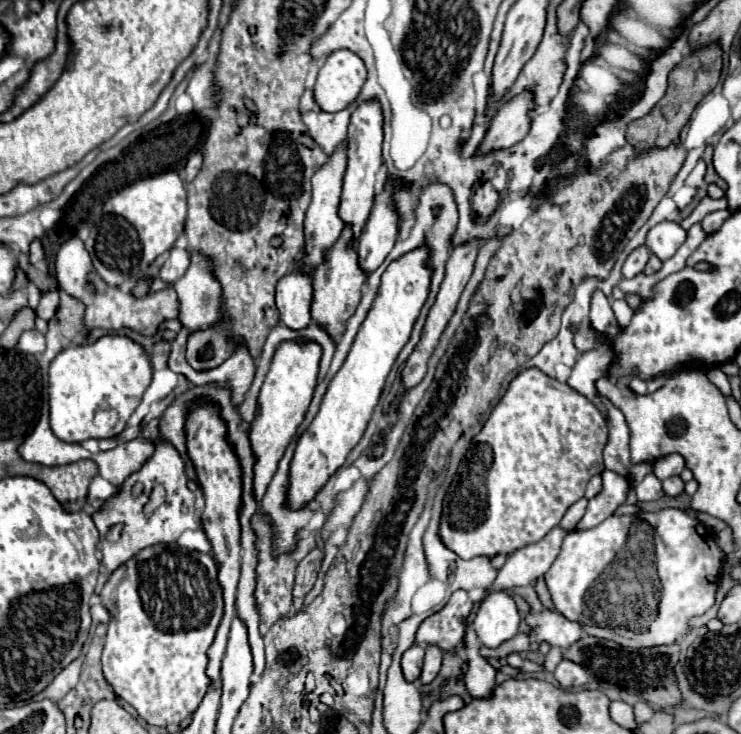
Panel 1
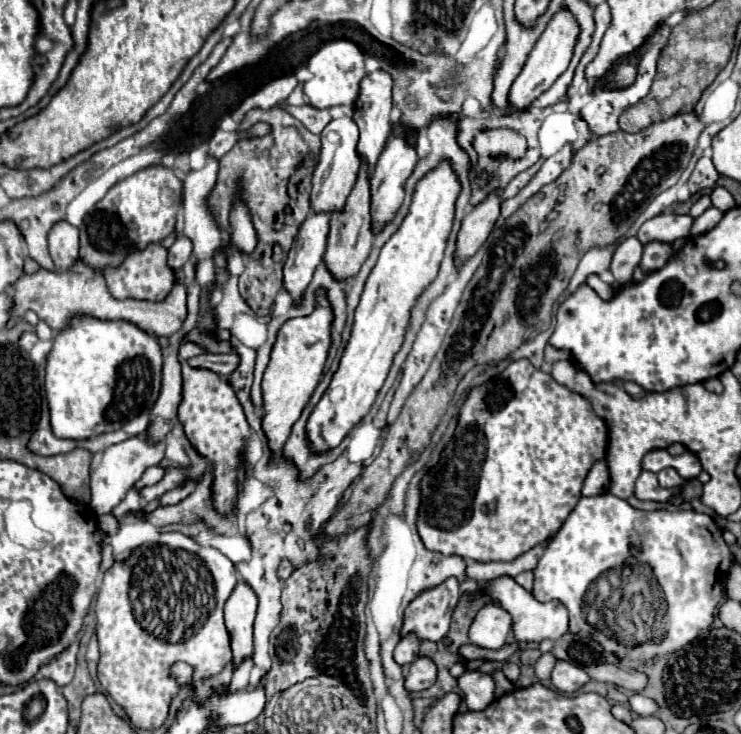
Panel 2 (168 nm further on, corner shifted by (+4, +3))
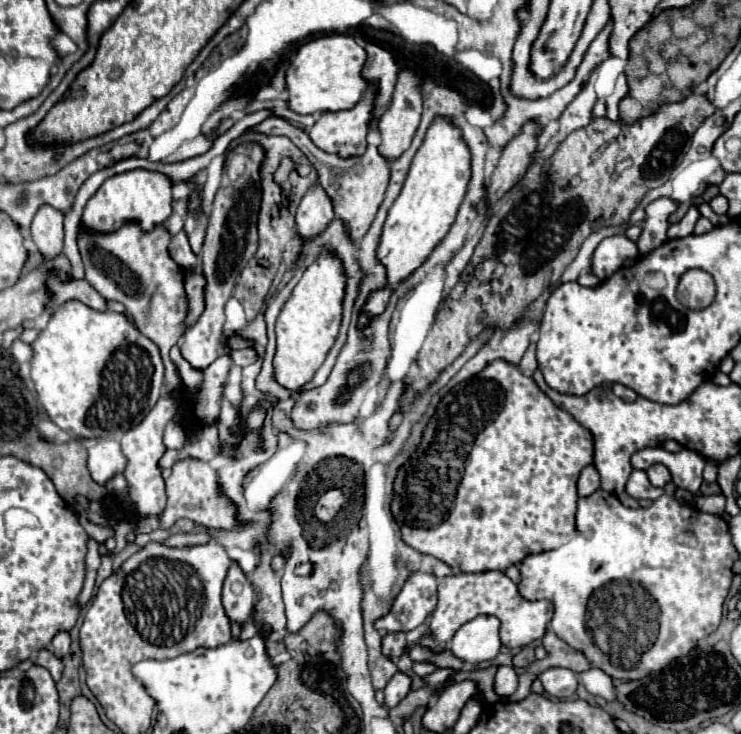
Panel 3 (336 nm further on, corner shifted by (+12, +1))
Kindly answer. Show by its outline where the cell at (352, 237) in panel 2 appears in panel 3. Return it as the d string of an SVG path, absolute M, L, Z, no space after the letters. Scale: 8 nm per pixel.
M270 116L266 118L264 122L256 124L254 128L250 128L250 132L256 132L256 134L284 134L288 136L306 156L308 160L314 164L316 172L318 172L318 184L326 190L328 198L332 200L332 206L334 206L334 214L344 222L346 226L346 234L348 238L356 244L364 238L364 234L368 232L374 216L376 216L376 210L378 206L382 204L382 198L384 198L384 190L388 186L388 176L390 176L390 168L388 164L384 162L384 158L380 158L378 150L376 150L376 144L368 144L366 152L360 156L360 158L340 158L336 154L326 154L322 152L320 148L314 146L314 142L308 138L308 134L292 124L288 124L286 120L278 118L278 116Z

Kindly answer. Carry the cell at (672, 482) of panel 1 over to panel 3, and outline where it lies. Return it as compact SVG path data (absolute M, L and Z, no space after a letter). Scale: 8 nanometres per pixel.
M664 464L652 466L646 474L648 474L652 486L666 486L666 484L672 480L672 474L670 474L670 470L668 470Z

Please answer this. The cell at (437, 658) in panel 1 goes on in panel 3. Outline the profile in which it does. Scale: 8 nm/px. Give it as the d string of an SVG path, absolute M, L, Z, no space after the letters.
M396 672L396 674L390 678L388 686L384 688L386 706L394 708L394 706L410 692L410 688L412 688L412 678L410 678L408 674L404 674L404 672Z

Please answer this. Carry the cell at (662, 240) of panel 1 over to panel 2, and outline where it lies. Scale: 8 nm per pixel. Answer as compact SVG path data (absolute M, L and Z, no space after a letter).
M660 214L652 220L646 220L638 230L638 240L648 244L652 240L658 242L674 242L678 238L688 238L694 218L678 216L678 214Z

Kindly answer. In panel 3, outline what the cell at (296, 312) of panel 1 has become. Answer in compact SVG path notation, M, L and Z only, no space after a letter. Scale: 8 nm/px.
M312 186L296 210L296 234L310 242L334 220L330 198L320 186Z

